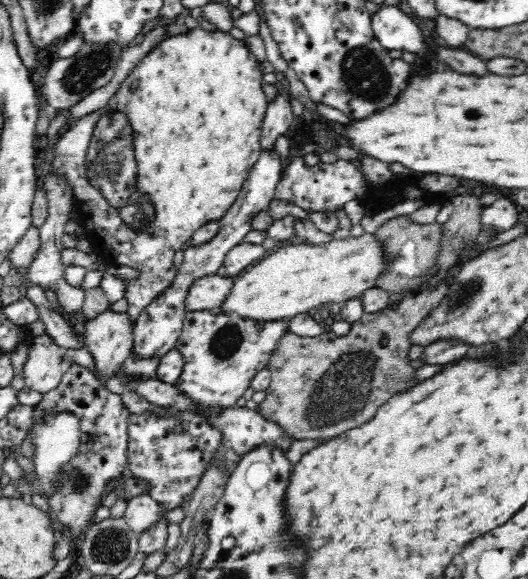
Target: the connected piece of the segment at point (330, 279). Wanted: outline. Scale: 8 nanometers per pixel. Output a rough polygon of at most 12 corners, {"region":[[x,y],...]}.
{"region":[[372,234],[269,251],[214,313],[273,321],[359,299]]}

